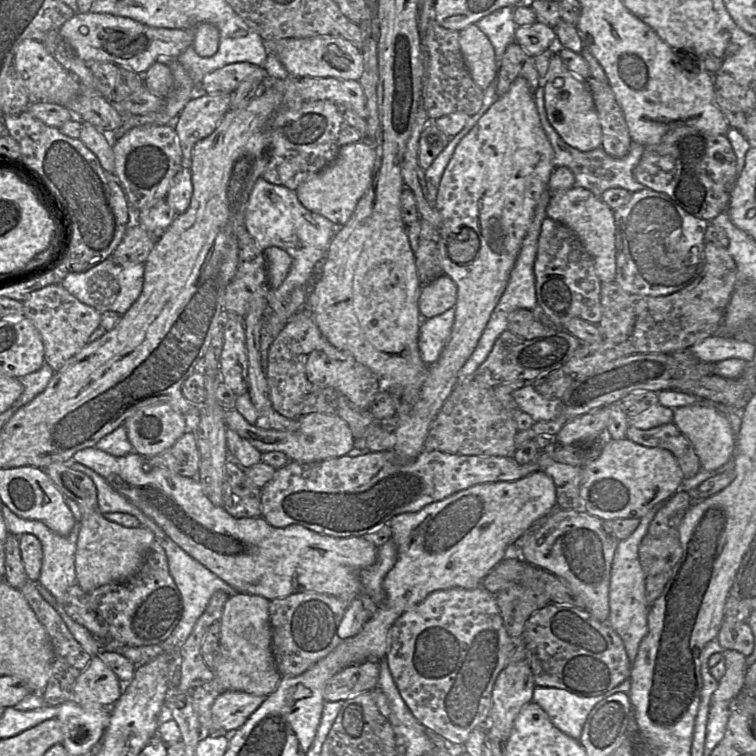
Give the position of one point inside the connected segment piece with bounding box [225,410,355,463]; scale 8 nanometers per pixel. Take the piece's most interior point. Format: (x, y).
(319, 436)

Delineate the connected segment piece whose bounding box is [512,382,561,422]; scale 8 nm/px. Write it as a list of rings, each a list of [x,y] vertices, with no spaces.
[[[532,382],[515,389],[512,396],[519,409],[528,413],[535,422],[552,420],[560,413],[561,400],[543,396],[534,388]]]

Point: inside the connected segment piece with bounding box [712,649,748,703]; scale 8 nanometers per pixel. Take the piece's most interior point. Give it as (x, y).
(731, 683)

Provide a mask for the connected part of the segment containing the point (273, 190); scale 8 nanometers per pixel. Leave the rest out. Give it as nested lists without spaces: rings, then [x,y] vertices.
[[[258,178],[251,191],[244,215],[245,226],[257,246],[264,251],[267,247],[276,246],[286,251],[292,258],[290,270],[282,284],[275,290],[280,302],[286,302],[291,292],[298,287],[306,287],[312,283],[316,269],[324,260],[327,248],[338,231],[338,225],[330,220],[306,209],[298,200],[296,191],[282,185],[272,184]]]

